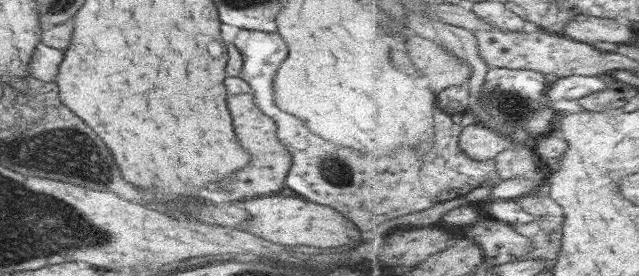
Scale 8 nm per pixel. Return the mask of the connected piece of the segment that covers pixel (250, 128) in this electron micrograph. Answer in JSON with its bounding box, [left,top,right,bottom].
[226,97,290,203]

